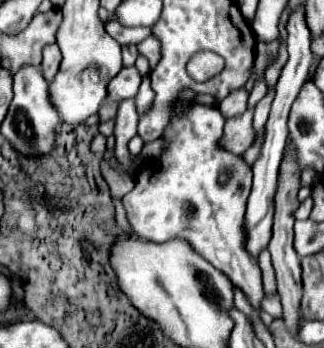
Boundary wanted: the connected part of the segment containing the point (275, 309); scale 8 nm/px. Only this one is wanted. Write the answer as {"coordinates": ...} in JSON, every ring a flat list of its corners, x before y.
{"coordinates":[[265,297,263,299,263,309,269,313,269,315,273,315,273,317,281,317,281,301,279,301,279,297]]}

